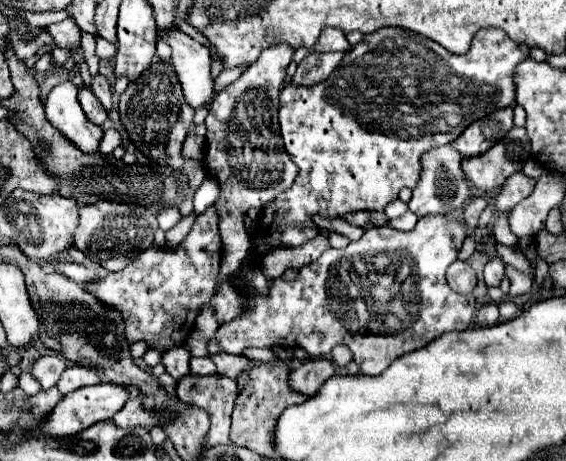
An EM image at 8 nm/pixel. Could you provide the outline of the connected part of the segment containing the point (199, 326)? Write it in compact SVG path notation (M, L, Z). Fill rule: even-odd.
M211 304L201 306L199 316L195 320L195 328L187 338L187 344L191 346L191 356L207 356L207 342L215 336L219 326L221 324L217 320L215 308Z

